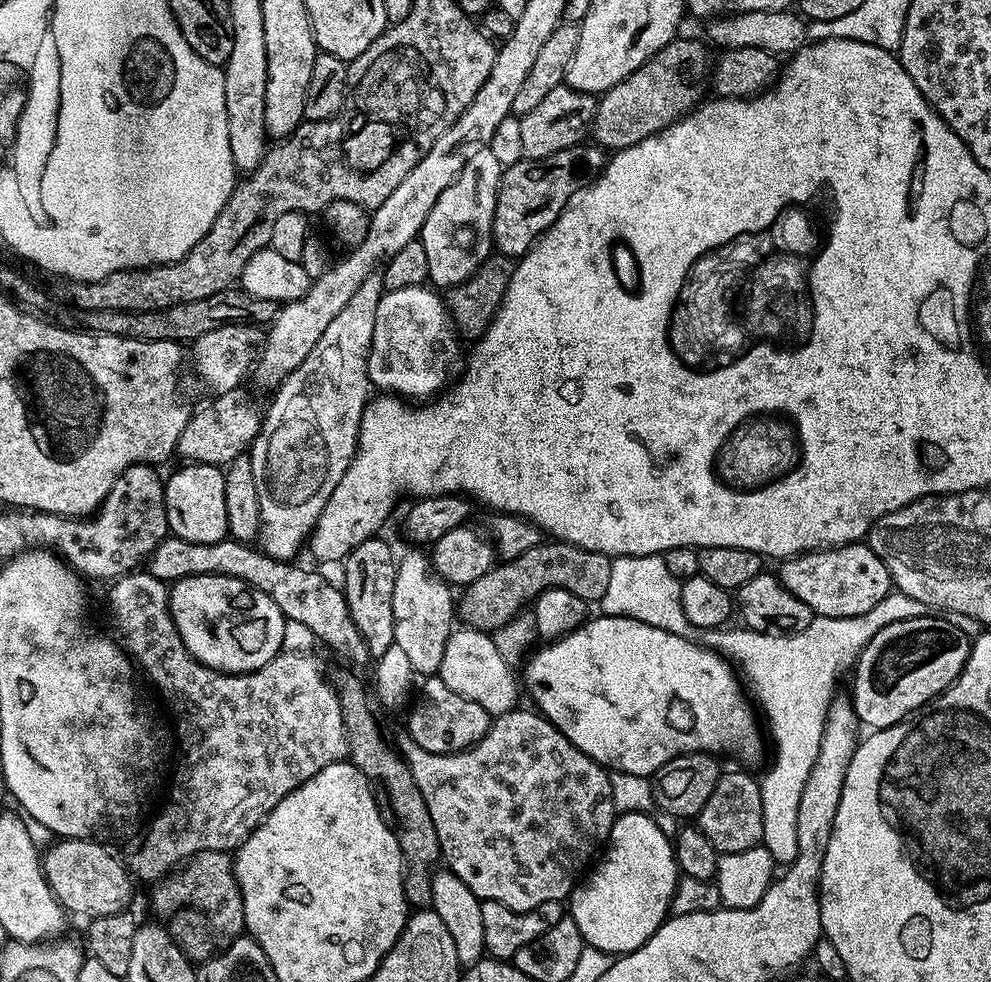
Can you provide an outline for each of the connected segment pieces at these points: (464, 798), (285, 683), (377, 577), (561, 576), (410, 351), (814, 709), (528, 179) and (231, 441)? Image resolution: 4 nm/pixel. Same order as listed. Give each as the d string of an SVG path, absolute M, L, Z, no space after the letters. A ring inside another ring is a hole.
M517 706L511 712L504 712L501 716L495 717L488 725L488 733L478 743L464 749L463 752L422 750L422 746L418 746L418 742L414 742L407 734L401 735L400 744L398 743L400 755L407 762L410 774L414 774L414 782L418 782L418 790L422 790L422 798L426 798L426 810L430 810L434 830L438 830L440 855L445 861L448 859L447 869L458 878L462 878L462 882L466 882L466 886L470 886L470 890L482 902L485 900L502 902L502 906L515 912L532 912L548 900L563 901L576 887L585 869L589 867L588 859L595 854L596 847L598 852L601 845L607 841L608 832L612 829L612 821L618 815L615 802L612 801L609 769L603 764L594 762L586 754L582 754L582 750L578 750L578 746L574 746L570 738L563 736L546 717L540 715L539 711L531 711L527 712L523 706Z
M133 570L119 577L109 588L112 589L108 592L108 612L112 615L112 624L116 627L117 634L115 633L115 635L118 637L119 643L138 665L139 671L143 675L145 672L146 675L152 676L153 686L164 695L165 702L172 707L172 712L176 715L174 740L178 745L178 752L180 748L180 757L177 760L175 757L174 760L176 773L173 774L172 785L168 788L168 801L161 806L160 813L153 818L148 833L140 840L140 845L129 856L126 856L126 867L137 881L150 880L150 882L157 882L177 866L183 865L192 857L198 855L200 851L227 852L239 848L245 836L256 829L256 825L263 821L269 810L278 806L278 802L282 802L282 798L286 798L286 794L290 794L295 788L302 786L310 778L314 778L314 774L318 774L318 770L322 770L331 764L339 764L348 756L346 726L342 722L342 706L336 697L335 687L330 683L329 677L327 680L326 677L320 676L324 672L323 666L307 651L281 651L279 656L275 656L270 663L262 666L257 672L219 672L217 668L208 668L202 662L195 660L185 648L176 629L176 622L172 618L170 588L165 581L154 578L147 570Z
M380 539L363 540L348 552L342 561L342 567L344 567L342 591L348 603L350 618L354 626L358 626L369 653L376 658L393 644L395 638L391 595L394 594L397 557L394 555L394 550L392 554L391 546Z
M542 542L518 558L497 563L477 581L467 585L463 589L464 597L461 600L459 597L458 612L464 615L465 625L481 630L500 630L524 603L535 601L548 588L565 588L578 598L598 602L606 594L606 586L610 586L611 565L612 560L601 552L588 552L563 542Z
M421 286L385 292L380 297L378 314L374 314L372 345L368 351L368 379L373 389L380 388L376 390L384 394L393 392L401 398L420 402L425 398L435 397L453 379L452 367L460 356L460 344L456 341L458 332L445 307L445 301L435 294L437 295L431 287Z
M892 590L892 591L889 591L888 597L886 597L886 599L884 599L882 602L878 602L878 606L874 606L872 609L870 609L868 611L868 613L865 614L865 616L855 616L854 618L830 618L829 616L816 616L815 618L813 618L810 621L810 623L808 623L808 625L806 627L804 627L802 630L798 630L797 632L782 632L782 633L777 634L777 633L774 633L774 632L754 632L754 631L751 631L751 630L745 630L743 627L740 627L741 628L740 629L740 628L732 628L733 626L728 626L728 627L725 627L723 630L708 630L708 631L705 631L703 633L703 636L704 636L703 643L705 645L707 645L707 647L719 652L721 656L723 656L723 657L727 658L729 661L731 661L731 663L733 665L740 664L741 670L744 671L745 678L748 679L749 686L752 687L753 694L756 695L757 702L760 703L761 709L759 708L759 711L762 713L762 716L763 716L762 711L764 711L764 716L765 716L766 719L768 719L768 728L767 728L767 724L766 724L766 732L767 732L767 735L768 735L768 732L769 732L770 735L772 735L772 744L773 744L774 747L776 747L776 757L773 758L772 765L770 765L769 768L768 768L768 773L766 773L765 776L761 775L759 777L760 793L762 794L762 830L764 831L764 838L763 838L762 844L763 844L763 847L766 847L766 848L768 848L772 851L772 856L781 865L787 866L787 865L791 864L792 859L794 859L794 857L796 857L796 847L798 846L798 830L796 829L796 827L798 826L798 802L802 802L802 786L806 786L806 778L810 778L810 770L812 769L812 767L814 766L814 762L818 758L818 752L820 750L820 747L822 746L822 734L824 733L824 727L826 726L826 714L830 710L830 706L832 705L834 697L837 695L837 692L836 692L836 675L839 674L840 667L843 666L844 659L846 659L847 656L848 656L848 651L850 651L852 647L854 647L853 649L855 649L857 646L863 645L865 643L865 640L869 636L871 636L872 633L877 632L878 630L882 630L890 622L894 622L895 620L905 620L906 618L910 618L913 615L914 615L914 602L913 602L913 600L910 599L910 597L908 597L907 591Z
M581 142L541 160L521 158L516 164L507 165L500 173L500 189L494 206L492 242L495 251L513 258L525 256L577 193L604 171L605 163L605 149L592 142Z
M243 387L222 392L211 397L205 408L191 413L176 443L176 452L185 456L185 461L198 464L227 466L243 457L248 443L260 432L260 412L256 400Z

